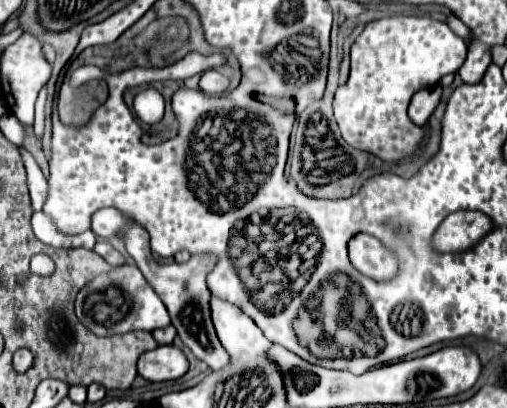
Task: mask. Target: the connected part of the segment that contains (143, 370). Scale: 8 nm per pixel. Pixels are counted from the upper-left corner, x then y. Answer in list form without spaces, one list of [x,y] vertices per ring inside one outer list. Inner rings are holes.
[[[157,346],[155,350],[149,350],[141,354],[137,362],[137,372],[149,382],[163,382],[163,380],[175,380],[181,378],[189,368],[189,362],[185,354],[175,346]]]

